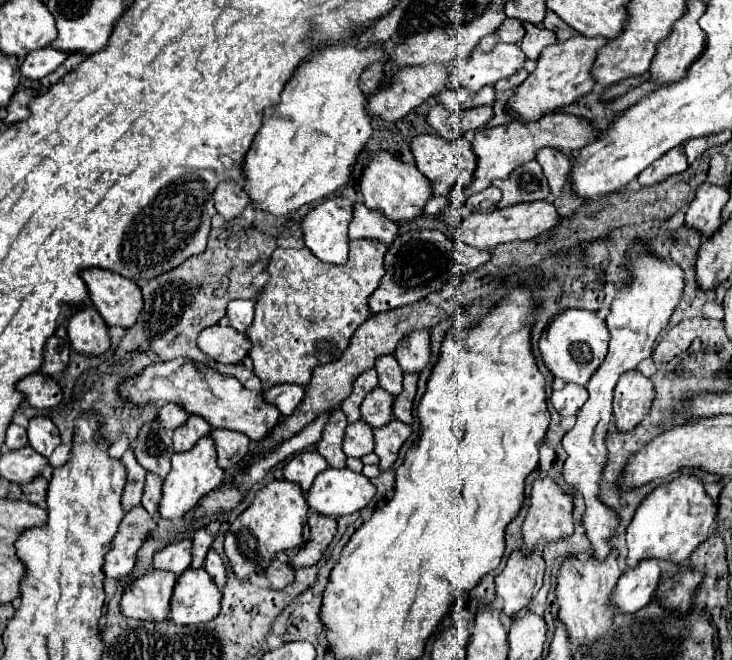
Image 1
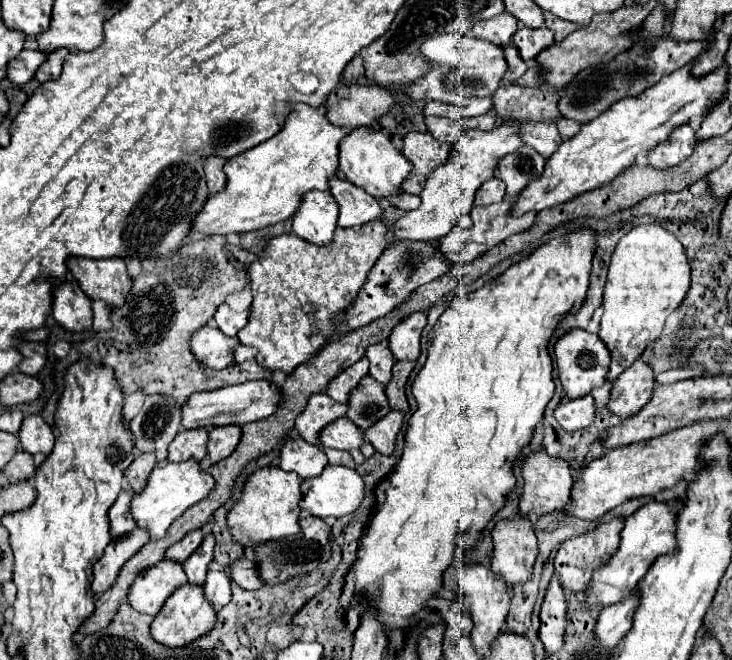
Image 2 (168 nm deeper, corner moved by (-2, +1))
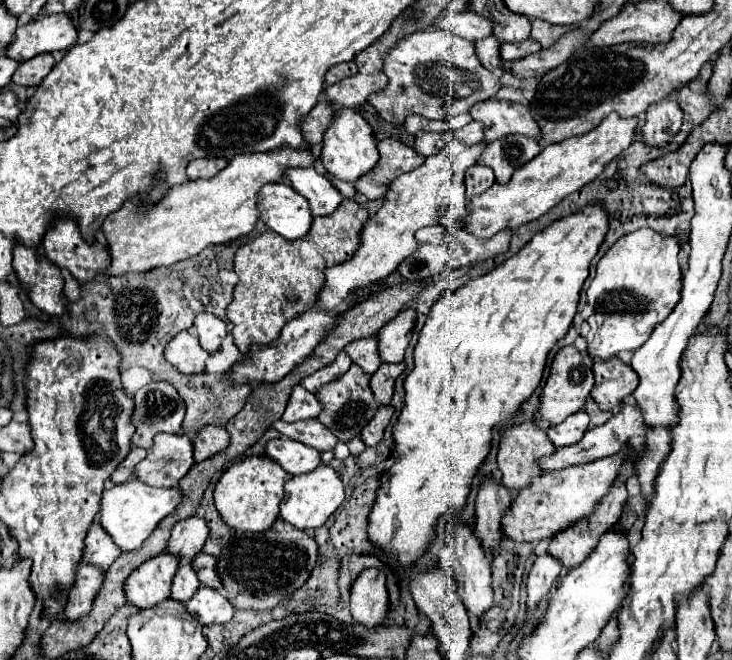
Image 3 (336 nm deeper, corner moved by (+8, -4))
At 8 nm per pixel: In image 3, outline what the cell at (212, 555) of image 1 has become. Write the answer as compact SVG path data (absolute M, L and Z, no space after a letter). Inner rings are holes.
M199 587L193 599L185 603L185 607L201 625L227 623L233 617L233 607L229 605L229 599L209 587Z

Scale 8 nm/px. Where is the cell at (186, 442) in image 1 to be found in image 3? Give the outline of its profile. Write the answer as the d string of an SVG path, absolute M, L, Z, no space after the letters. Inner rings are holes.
M159 433L153 449L135 467L135 475L153 487L177 487L193 463L193 445L187 435Z

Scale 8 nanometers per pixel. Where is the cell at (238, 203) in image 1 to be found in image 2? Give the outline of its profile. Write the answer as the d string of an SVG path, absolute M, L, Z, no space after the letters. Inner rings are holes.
M215 156L203 160L203 170L205 170L205 178L207 178L209 192L217 192L225 184L223 164L225 164L225 160L223 158L215 158Z

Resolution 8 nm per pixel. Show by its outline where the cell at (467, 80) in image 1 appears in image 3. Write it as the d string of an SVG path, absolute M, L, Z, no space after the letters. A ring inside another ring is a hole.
M437 27L413 33L397 43L385 57L383 71L389 77L389 87L373 93L369 103L377 109L379 117L389 123L403 123L405 117L413 113L427 119L467 113L475 103L495 97L501 89L499 77L481 65L475 53L475 43Z

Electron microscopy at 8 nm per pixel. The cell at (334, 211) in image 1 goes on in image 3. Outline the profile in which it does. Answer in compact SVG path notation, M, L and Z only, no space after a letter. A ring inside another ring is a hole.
M273 183L261 189L261 221L265 221L275 233L285 239L305 237L311 229L313 215L305 197L301 197L291 185Z

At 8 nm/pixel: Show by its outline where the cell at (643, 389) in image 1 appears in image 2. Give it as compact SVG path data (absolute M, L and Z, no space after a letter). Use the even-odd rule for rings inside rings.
M637 358L611 386L611 398L607 402L607 408L619 418L633 416L651 398L653 382L655 376L651 366Z

